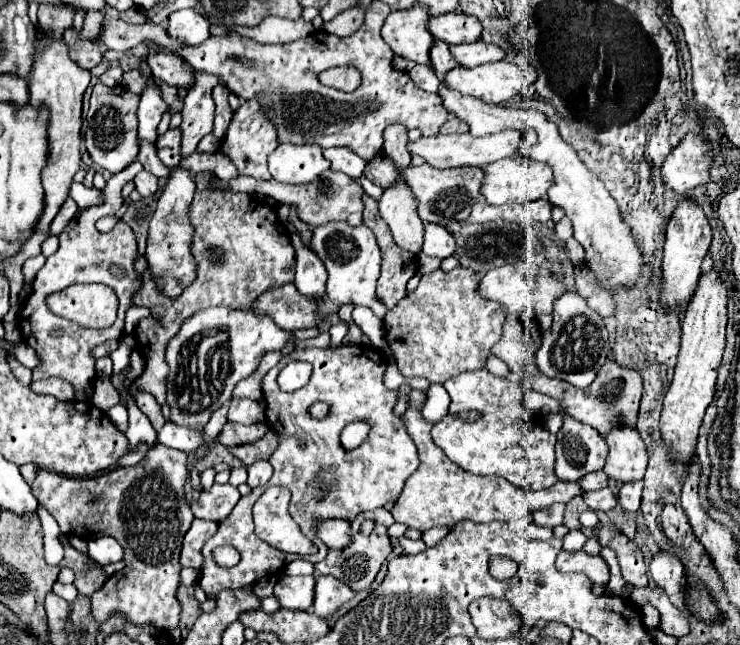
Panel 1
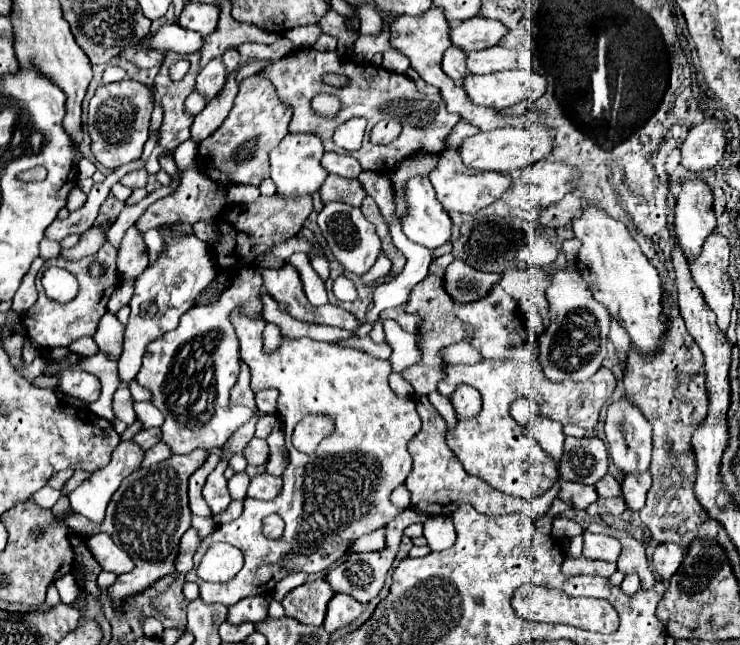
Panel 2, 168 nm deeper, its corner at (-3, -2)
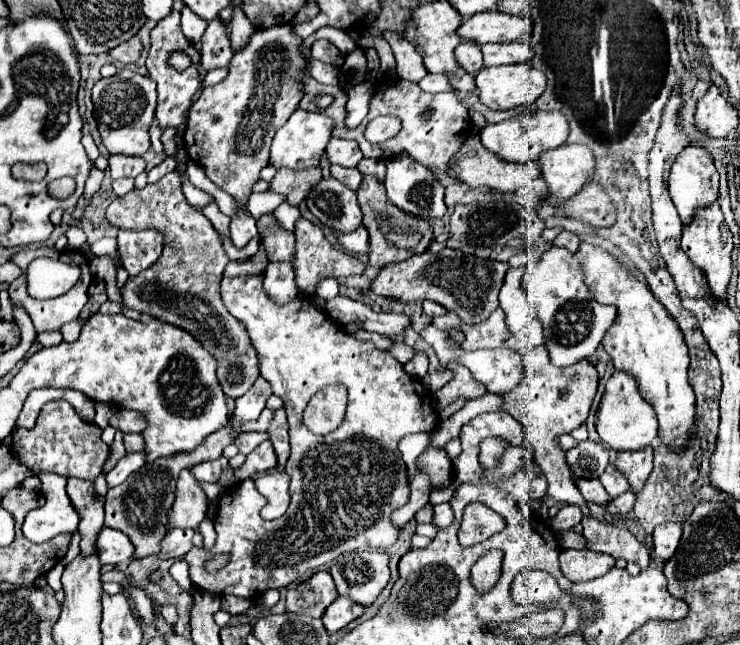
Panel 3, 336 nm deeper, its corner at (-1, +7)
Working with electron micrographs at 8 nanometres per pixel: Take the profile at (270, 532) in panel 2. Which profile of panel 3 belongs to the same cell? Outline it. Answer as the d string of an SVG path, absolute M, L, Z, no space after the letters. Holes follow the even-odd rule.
M276 469L276 471L264 473L254 483L256 483L258 491L268 501L260 511L262 519L278 519L278 517L282 517L286 513L286 509L288 509L288 503L290 503L290 493L288 493L290 477L288 477L288 473L284 473L282 469Z

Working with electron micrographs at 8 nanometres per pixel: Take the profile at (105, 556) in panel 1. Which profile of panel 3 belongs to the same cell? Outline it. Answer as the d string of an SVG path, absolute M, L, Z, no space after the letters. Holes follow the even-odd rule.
M104 527L98 535L98 557L106 563L120 563L126 561L134 553L134 545L126 535L122 535L118 529Z

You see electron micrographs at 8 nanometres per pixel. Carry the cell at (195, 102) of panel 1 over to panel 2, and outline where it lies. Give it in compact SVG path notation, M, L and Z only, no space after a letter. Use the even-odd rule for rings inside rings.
M214 58L212 62L208 62L202 68L202 72L198 74L196 90L198 90L198 94L204 96L206 104L222 90L224 76L226 76L226 68L224 68L224 62L220 58Z

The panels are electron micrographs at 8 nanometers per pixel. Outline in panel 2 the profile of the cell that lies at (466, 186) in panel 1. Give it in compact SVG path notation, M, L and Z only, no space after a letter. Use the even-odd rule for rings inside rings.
M444 150L440 154L440 160L436 164L436 168L430 172L430 182L436 190L436 198L438 202L444 206L444 210L448 214L458 212L458 214L476 214L478 210L482 210L484 206L492 204L496 198L500 198L508 186L510 186L510 176L502 174L502 172L480 172L480 170L472 170L466 168L456 150Z

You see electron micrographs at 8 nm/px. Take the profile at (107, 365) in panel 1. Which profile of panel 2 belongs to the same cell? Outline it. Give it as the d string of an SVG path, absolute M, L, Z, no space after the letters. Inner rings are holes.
M83 336L82 338L76 340L76 342L72 343L69 348L72 352L83 356L93 356L99 351L94 339L88 336Z

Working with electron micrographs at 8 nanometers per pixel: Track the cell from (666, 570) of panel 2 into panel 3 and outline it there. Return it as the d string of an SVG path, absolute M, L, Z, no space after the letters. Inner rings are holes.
M680 523L658 525L654 529L654 553L658 557L662 557L664 561L670 559L678 547L680 537L682 537L682 525Z

